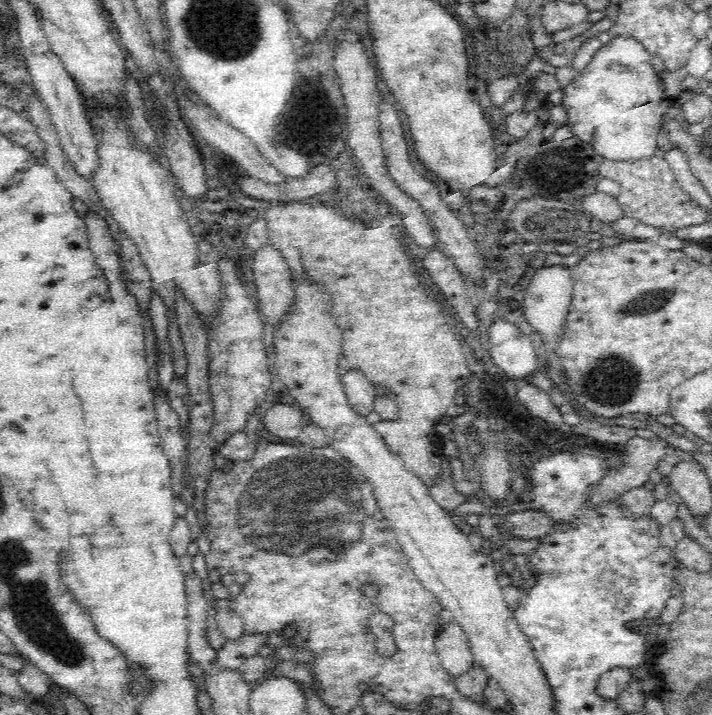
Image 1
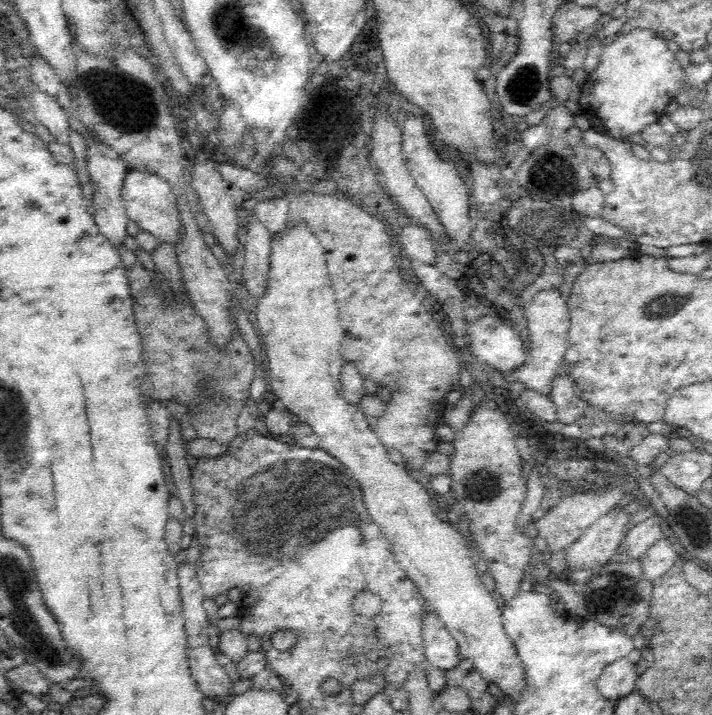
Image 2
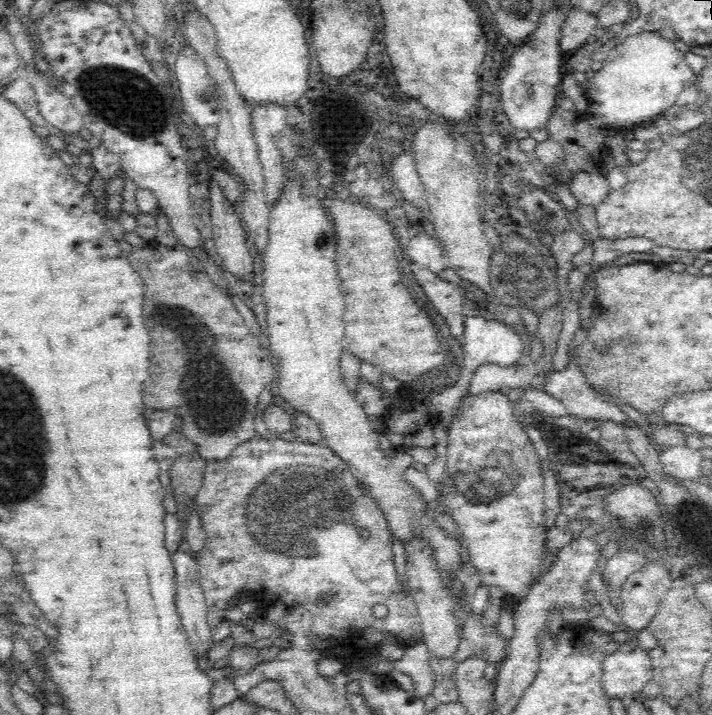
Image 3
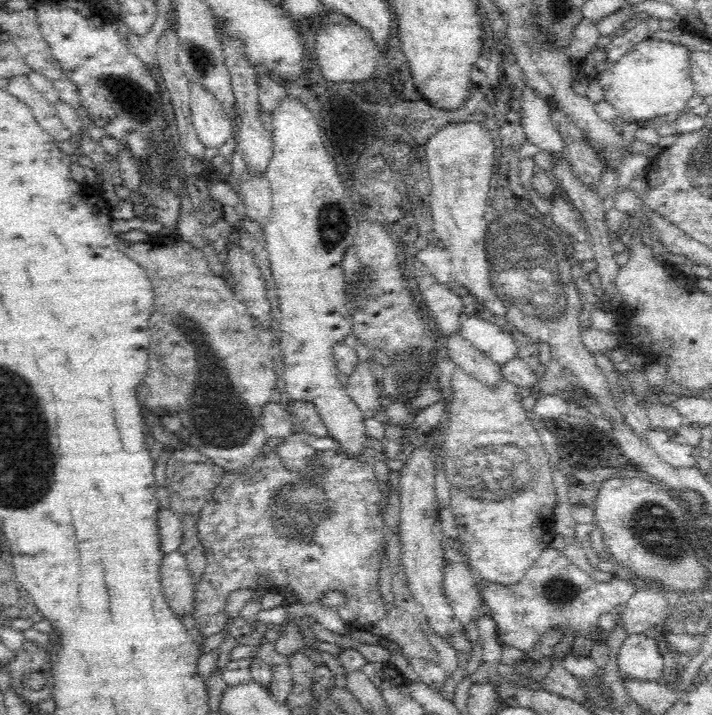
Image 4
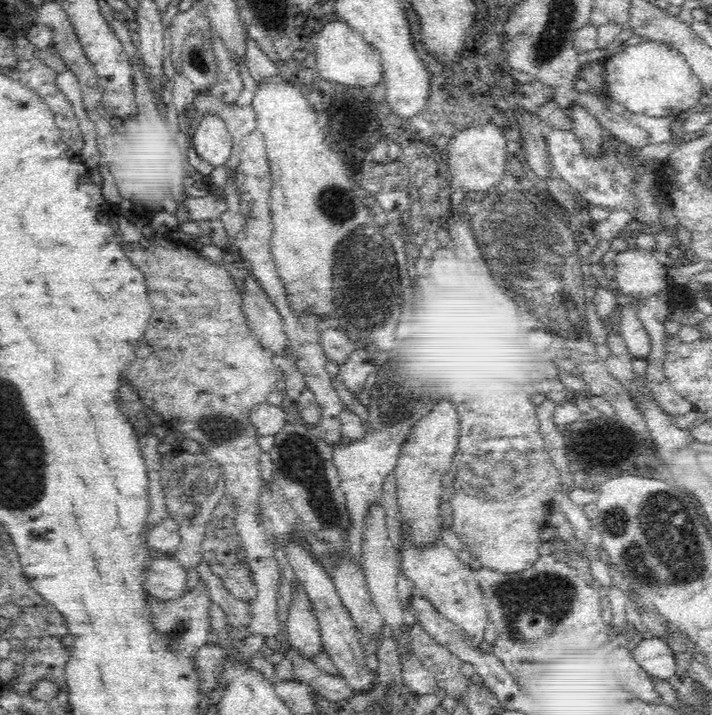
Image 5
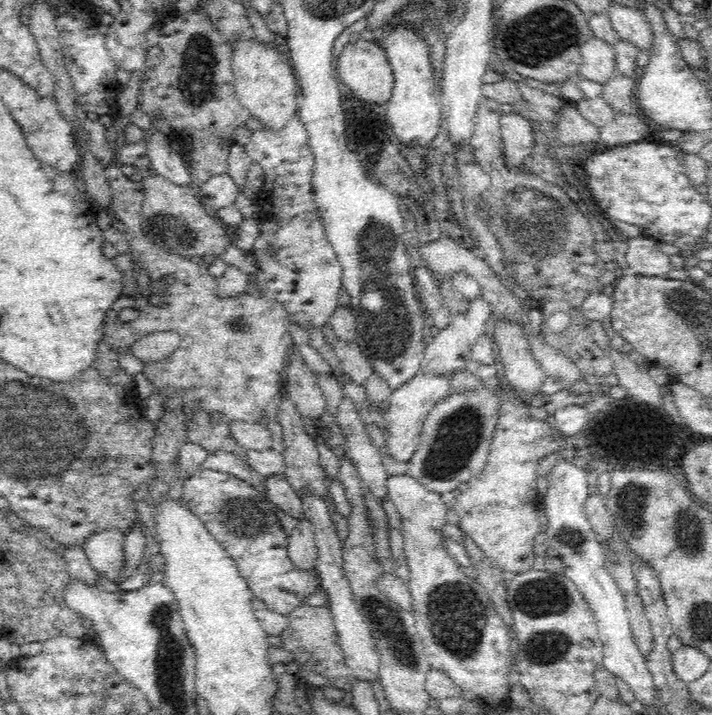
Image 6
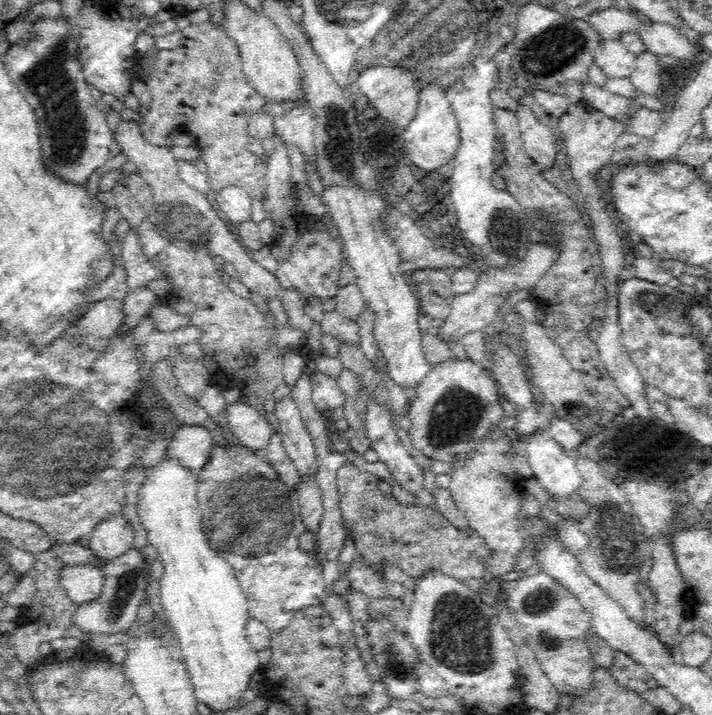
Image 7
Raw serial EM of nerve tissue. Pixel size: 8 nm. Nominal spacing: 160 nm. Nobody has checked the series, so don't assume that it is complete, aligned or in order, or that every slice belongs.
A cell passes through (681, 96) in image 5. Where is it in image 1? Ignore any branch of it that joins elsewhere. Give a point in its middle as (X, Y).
(606, 106)

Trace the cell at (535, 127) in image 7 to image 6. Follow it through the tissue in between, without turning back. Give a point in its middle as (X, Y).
(519, 140)

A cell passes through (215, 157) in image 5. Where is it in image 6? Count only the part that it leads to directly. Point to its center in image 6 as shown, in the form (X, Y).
(220, 192)

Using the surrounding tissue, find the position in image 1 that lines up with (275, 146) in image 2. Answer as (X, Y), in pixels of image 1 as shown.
(265, 150)

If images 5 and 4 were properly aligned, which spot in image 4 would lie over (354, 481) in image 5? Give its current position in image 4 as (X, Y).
(357, 480)

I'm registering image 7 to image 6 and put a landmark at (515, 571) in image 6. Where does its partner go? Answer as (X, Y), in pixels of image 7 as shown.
(509, 566)

